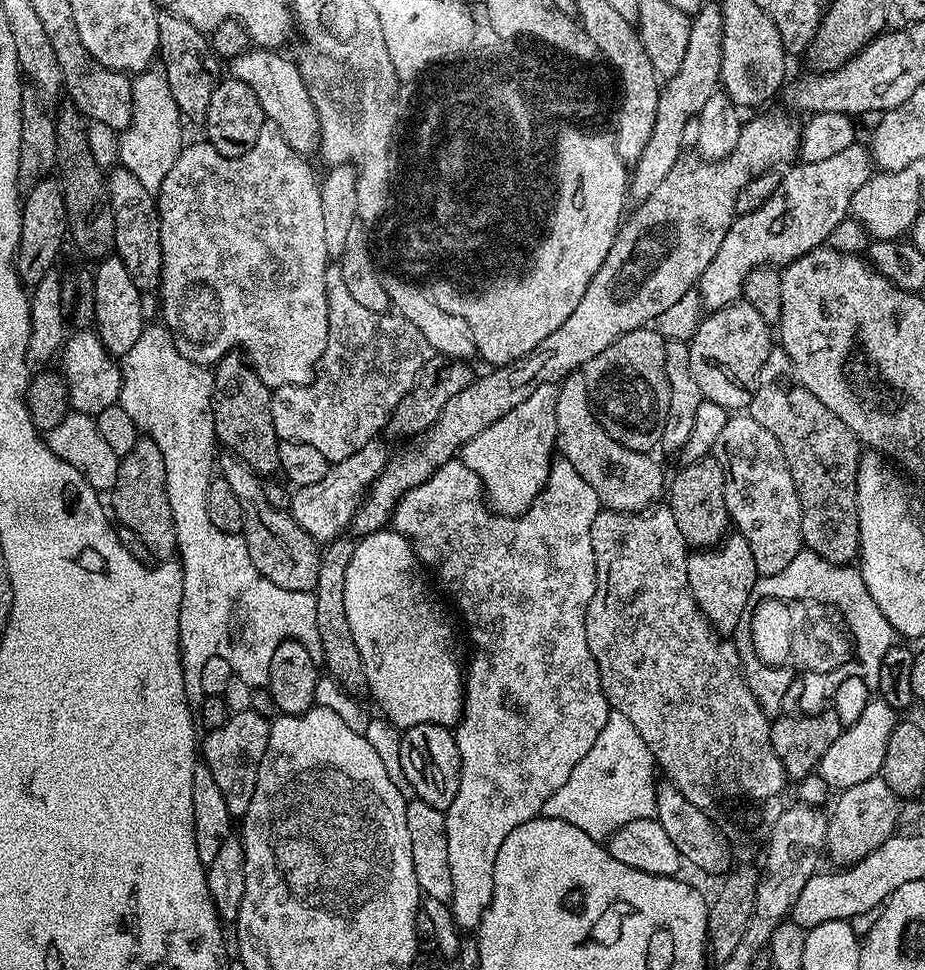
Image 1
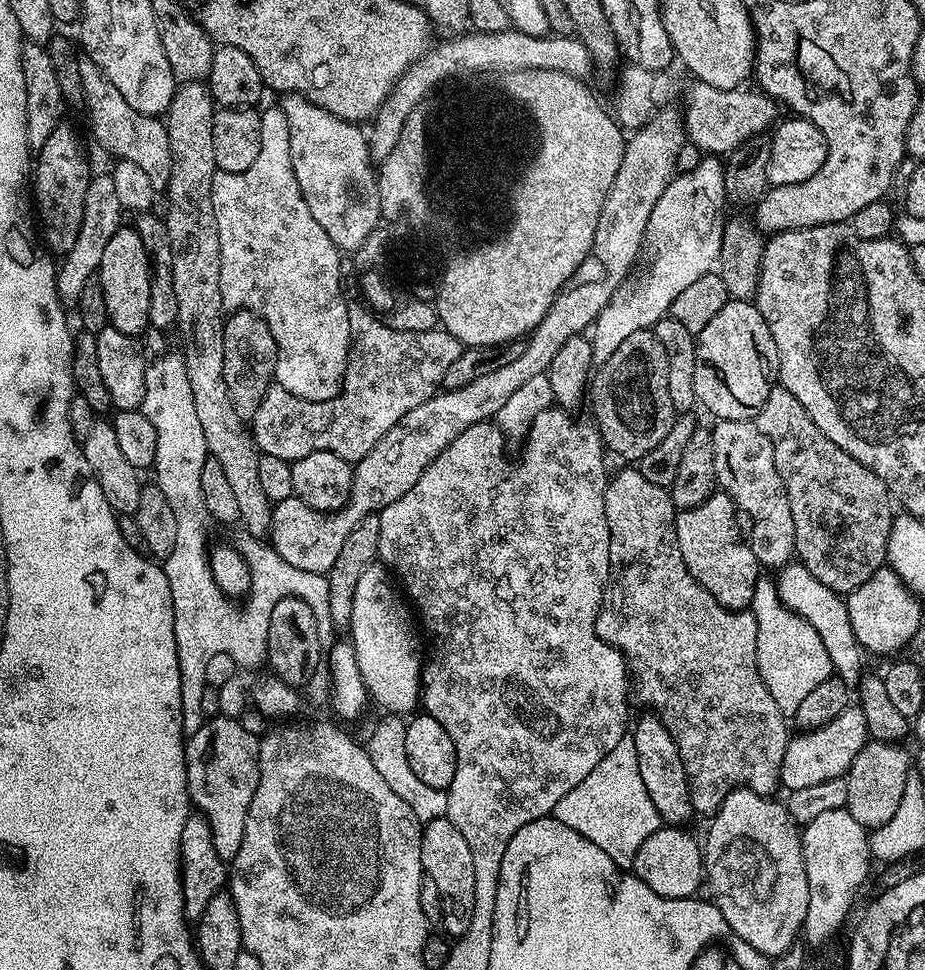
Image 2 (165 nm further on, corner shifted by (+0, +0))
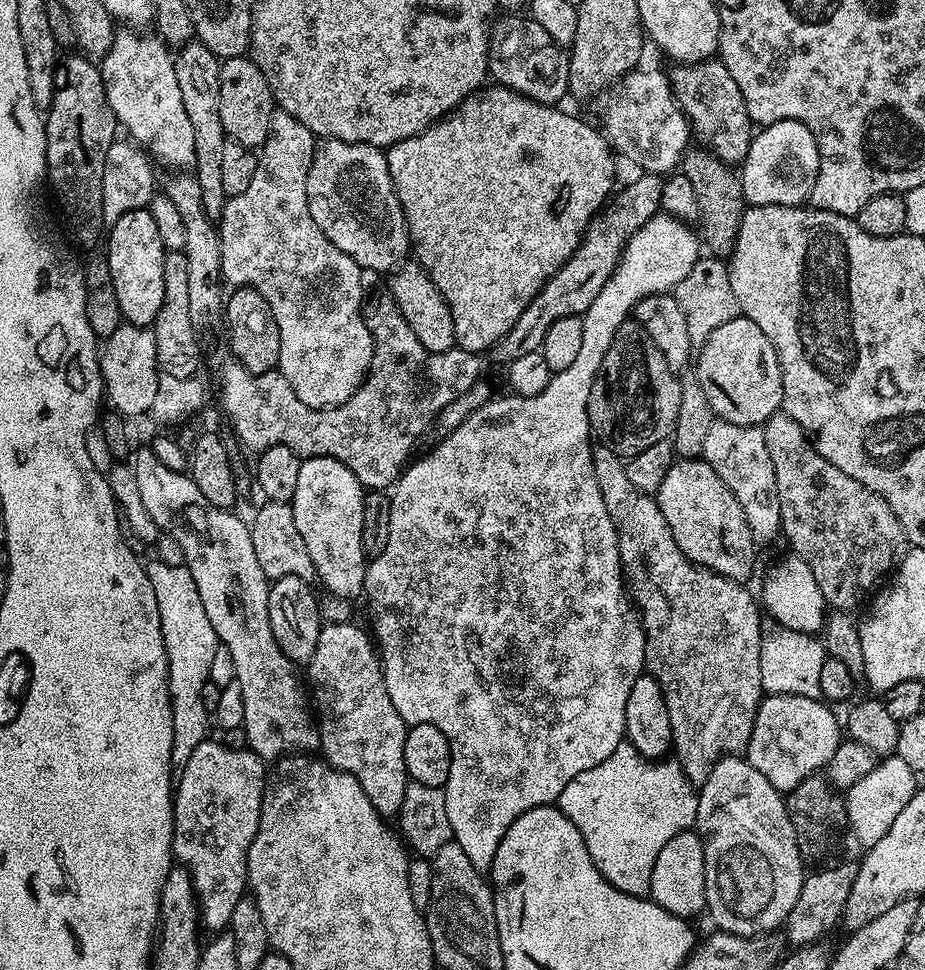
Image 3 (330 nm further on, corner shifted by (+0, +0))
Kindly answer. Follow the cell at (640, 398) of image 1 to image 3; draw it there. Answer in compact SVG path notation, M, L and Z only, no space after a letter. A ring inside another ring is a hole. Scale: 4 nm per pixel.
M635 319L625 320L614 334L590 390L588 417L599 443L627 458L646 450L646 446L654 446L654 442L669 439L680 409L680 385L654 338Z

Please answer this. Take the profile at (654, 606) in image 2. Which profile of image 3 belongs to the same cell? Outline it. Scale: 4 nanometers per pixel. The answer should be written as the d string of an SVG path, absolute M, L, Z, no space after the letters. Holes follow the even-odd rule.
M593 447L592 461L598 490L602 490L602 502L606 502L606 510L616 524L620 567L624 570L626 588L644 625L646 672L656 679L658 686L662 686L662 698L670 714L675 759L688 781L701 786L718 761L726 756L740 756L748 750L756 711L766 695L760 665L761 605L755 595L752 597L744 589L743 583L692 563L682 550L678 550L678 542L674 542L674 534L670 534L670 526L666 526L666 518L662 518L662 510L655 499L631 484L630 478L626 478L625 461L611 448Z

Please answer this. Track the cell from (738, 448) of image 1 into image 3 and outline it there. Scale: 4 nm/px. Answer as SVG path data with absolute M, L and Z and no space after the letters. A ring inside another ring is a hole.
M713 419L706 438L702 457L711 468L730 486L730 494L738 498L742 514L750 526L750 534L757 545L764 546L775 536L781 535L778 482L774 478L774 462L770 462L770 450L766 450L763 427L738 426L734 422Z

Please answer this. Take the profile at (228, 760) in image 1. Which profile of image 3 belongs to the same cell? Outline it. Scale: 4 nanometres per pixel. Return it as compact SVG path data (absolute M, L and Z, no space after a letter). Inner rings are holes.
M216 738L201 742L198 750L190 754L186 766L179 769L172 805L172 855L192 876L196 902L200 906L200 922L207 931L209 928L209 933L219 934L225 931L232 923L234 906L245 899L250 842L254 842L254 834L258 834L265 791L265 761L248 748L234 750Z

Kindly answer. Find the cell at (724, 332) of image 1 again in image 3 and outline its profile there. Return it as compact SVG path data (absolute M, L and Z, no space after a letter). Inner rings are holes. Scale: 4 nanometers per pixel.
M738 314L726 326L718 326L710 338L700 349L694 360L695 379L700 381L702 394L706 394L706 402L710 402L713 413L719 419L726 422L734 422L738 426L750 426L755 428L762 426L769 418L781 411L784 403L784 391L782 390L782 374L778 362L778 354L750 322L742 314Z

